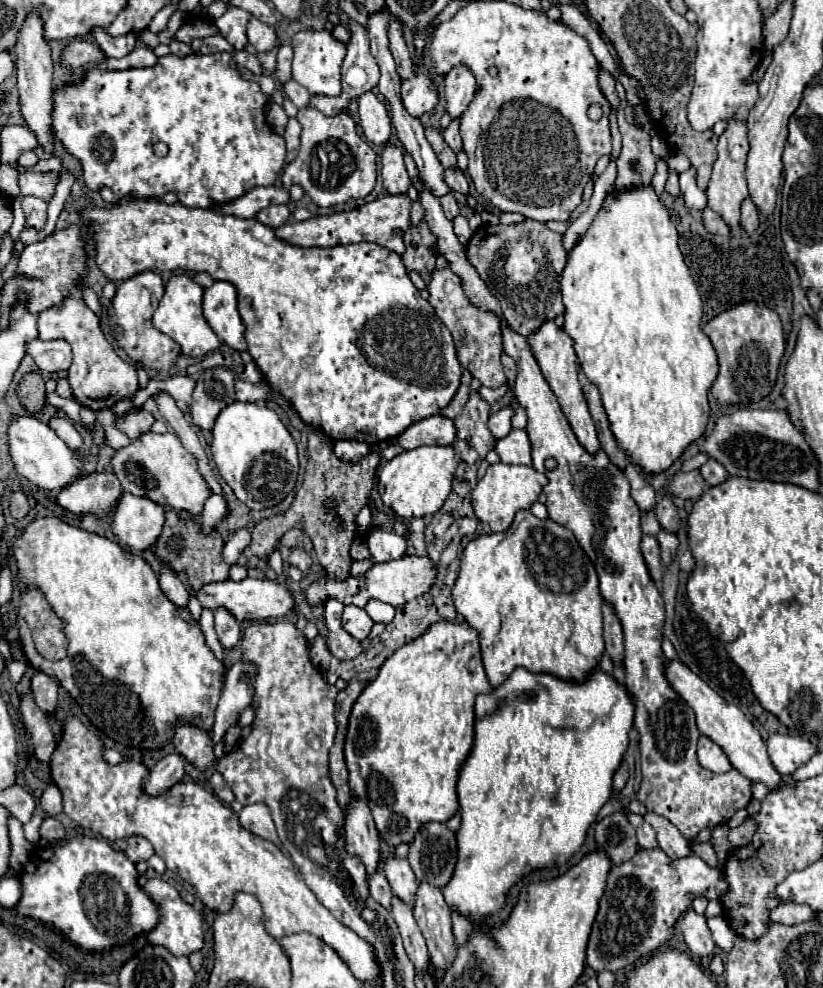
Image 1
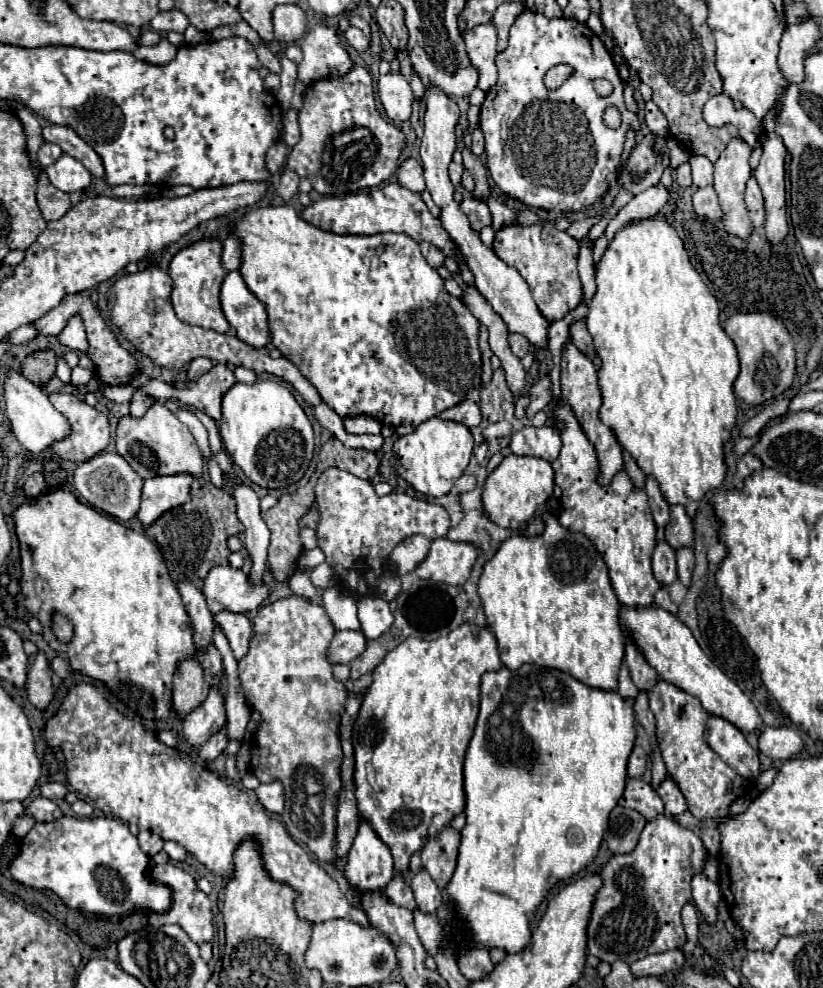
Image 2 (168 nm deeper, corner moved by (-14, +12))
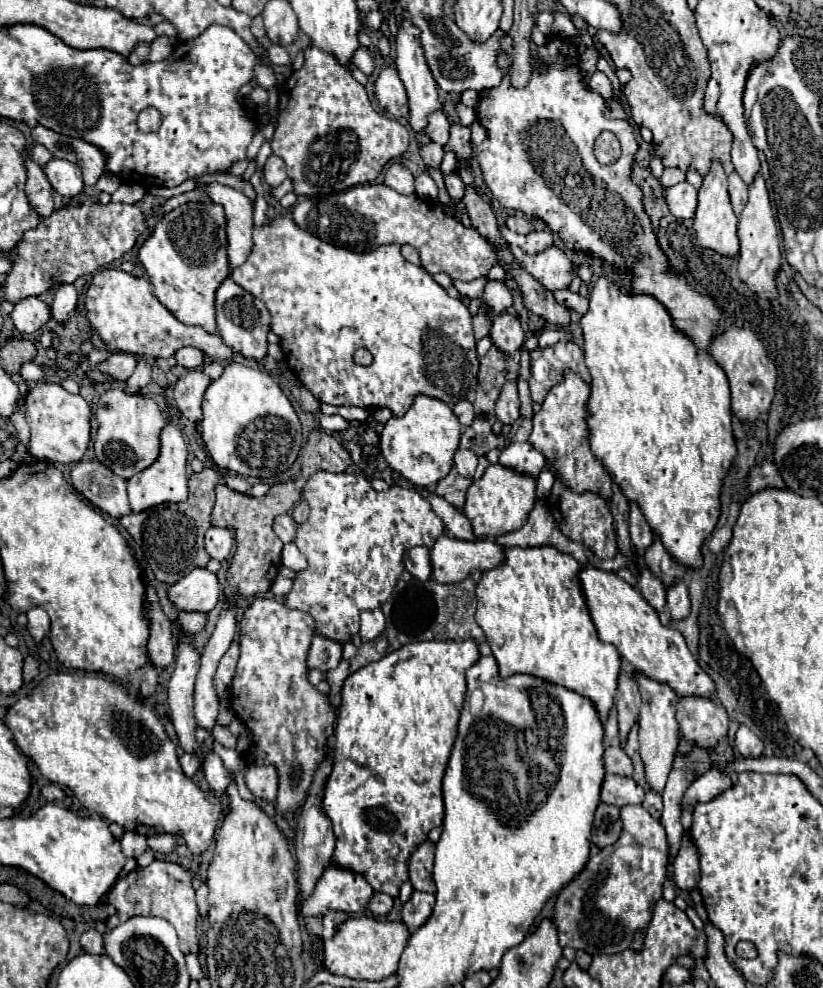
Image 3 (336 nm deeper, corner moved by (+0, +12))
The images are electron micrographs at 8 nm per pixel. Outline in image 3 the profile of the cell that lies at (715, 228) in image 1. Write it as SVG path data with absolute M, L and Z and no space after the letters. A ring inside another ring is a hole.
M678 183L668 189L666 193L668 209L678 219L690 219L694 217L694 209L698 205L698 191L690 183Z

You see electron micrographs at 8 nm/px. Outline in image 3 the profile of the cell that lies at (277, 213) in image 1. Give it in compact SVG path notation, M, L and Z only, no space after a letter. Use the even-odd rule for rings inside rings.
M270 155L266 165L264 165L264 181L270 187L278 187L284 179L286 179L286 165L284 165L284 161L280 157L276 157L276 155Z

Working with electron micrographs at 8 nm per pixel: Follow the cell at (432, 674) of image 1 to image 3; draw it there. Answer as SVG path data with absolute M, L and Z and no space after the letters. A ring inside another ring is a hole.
M472 639L418 641L358 669L344 681L342 705L334 731L334 767L326 783L322 807L334 823L336 851L332 861L366 875L376 891L396 897L402 881L408 879L410 855L428 839L432 827L442 825L442 777L456 739L458 717L466 695L464 671L478 659L480 651Z

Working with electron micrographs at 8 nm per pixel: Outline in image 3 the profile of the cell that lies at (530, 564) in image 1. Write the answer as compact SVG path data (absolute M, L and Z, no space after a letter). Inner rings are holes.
M542 545L542 547L506 547L502 565L498 565L498 567L494 567L490 571L484 571L480 581L478 581L478 585L476 585L476 601L478 601L478 605L476 605L476 621L478 621L478 625L482 627L482 631L486 635L486 641L490 645L490 649L492 649L492 655L498 661L498 673L502 677L510 677L514 673L528 673L528 675L552 681L556 685L568 687L568 689L572 689L572 691L592 699L596 709L598 709L598 713L600 713L600 719L606 721L606 715L608 715L608 711L612 707L612 701L614 701L614 695L616 695L616 679L618 679L618 673L620 673L620 655L618 655L614 645L602 643L598 639L596 627L592 623L592 617L590 617L590 611L588 611L588 605L586 605L586 597L584 597L584 591L582 591L582 585L580 585L580 579L578 579L580 571L582 571L582 565L574 557L570 557L568 553L558 551L552 545Z

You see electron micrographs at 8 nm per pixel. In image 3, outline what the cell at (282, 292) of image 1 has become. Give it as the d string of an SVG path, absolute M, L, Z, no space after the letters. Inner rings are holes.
M280 215L280 217L272 217L266 225L254 227L254 231L252 231L252 251L250 251L246 263L232 271L232 281L238 283L248 293L252 293L254 297L264 301L264 305L268 307L268 311L272 315L270 327L280 337L280 347L284 351L284 363L296 373L298 381L308 391L312 391L312 395L322 403L352 405L352 407L364 407L364 409L390 409L394 417L402 417L402 413L406 413L406 409L414 403L414 397L420 395L420 393L428 395L428 397L434 397L434 399L440 399L450 407L460 399L472 399L472 393L476 389L478 365L480 365L478 355L476 355L476 341L474 341L474 333L472 333L472 323L470 323L472 315L466 309L466 305L462 303L462 299L450 297L432 279L432 275L426 273L426 269L406 261L400 253L400 245L390 243L390 245L380 245L380 247L376 247L374 251L368 251L368 253L356 253L356 251L350 251L350 249L344 249L344 247L330 245L326 241L320 241L312 233L306 233L304 229L300 229L292 221L292 217ZM358 347L366 347L374 355L372 365L360 367L352 361L352 355Z

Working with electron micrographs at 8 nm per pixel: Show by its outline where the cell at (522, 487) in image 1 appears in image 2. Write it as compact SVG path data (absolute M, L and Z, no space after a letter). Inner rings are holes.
M508 455L504 461L488 475L484 489L482 489L482 503L484 511L490 521L504 529L518 531L524 523L538 513L538 509L546 503L554 489L554 471L552 465L544 459L534 457L518 457Z

